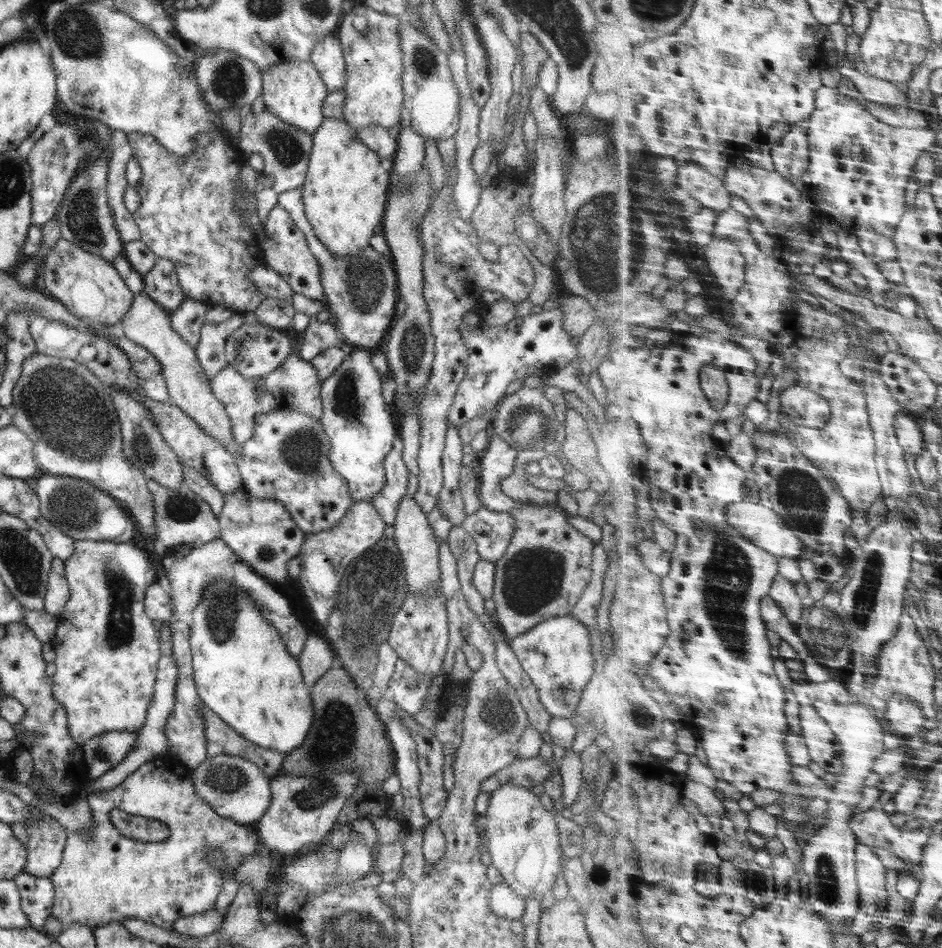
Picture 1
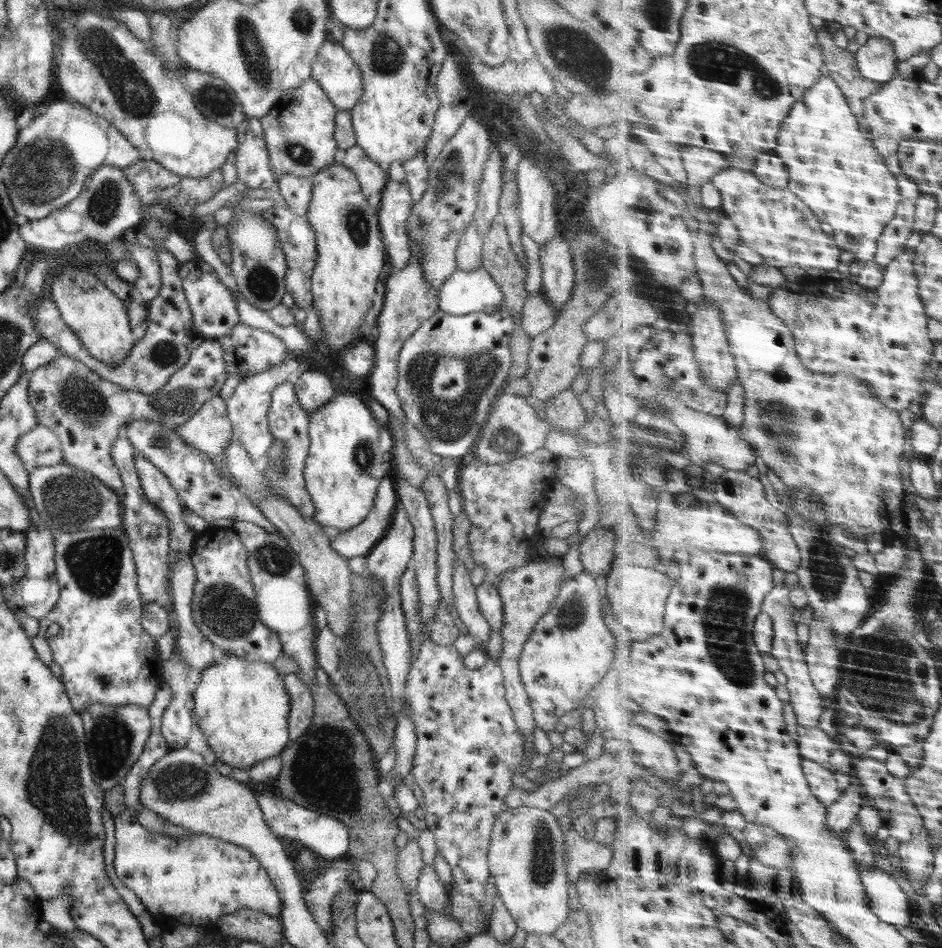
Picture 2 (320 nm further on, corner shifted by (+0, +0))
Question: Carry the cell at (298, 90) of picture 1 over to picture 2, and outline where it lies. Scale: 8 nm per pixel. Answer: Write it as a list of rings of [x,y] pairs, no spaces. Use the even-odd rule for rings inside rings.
[[[311,76],[298,88],[291,88],[285,100],[260,119],[269,162],[277,182],[284,174],[311,180],[316,173],[335,162],[338,149],[334,140],[334,118],[337,112],[327,94]]]

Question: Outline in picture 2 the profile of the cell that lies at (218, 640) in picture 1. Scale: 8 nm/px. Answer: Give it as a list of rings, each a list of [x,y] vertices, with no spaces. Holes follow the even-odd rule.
[[[226,654],[226,663],[213,662],[210,667],[202,670],[202,677],[193,694],[194,710],[198,723],[204,731],[208,746],[214,751],[218,766],[249,770],[255,762],[279,755],[290,742],[288,733],[288,715],[291,698],[286,692],[282,675],[280,676],[273,664],[260,661],[248,661],[244,657]]]

